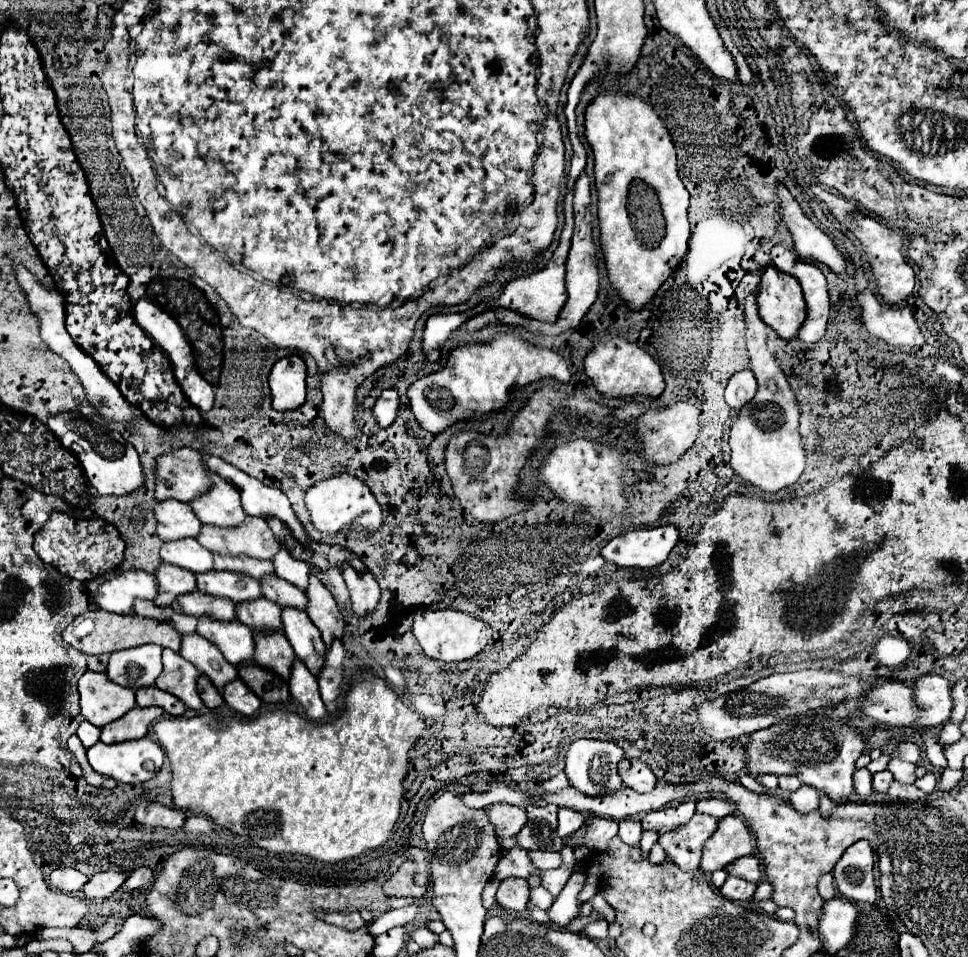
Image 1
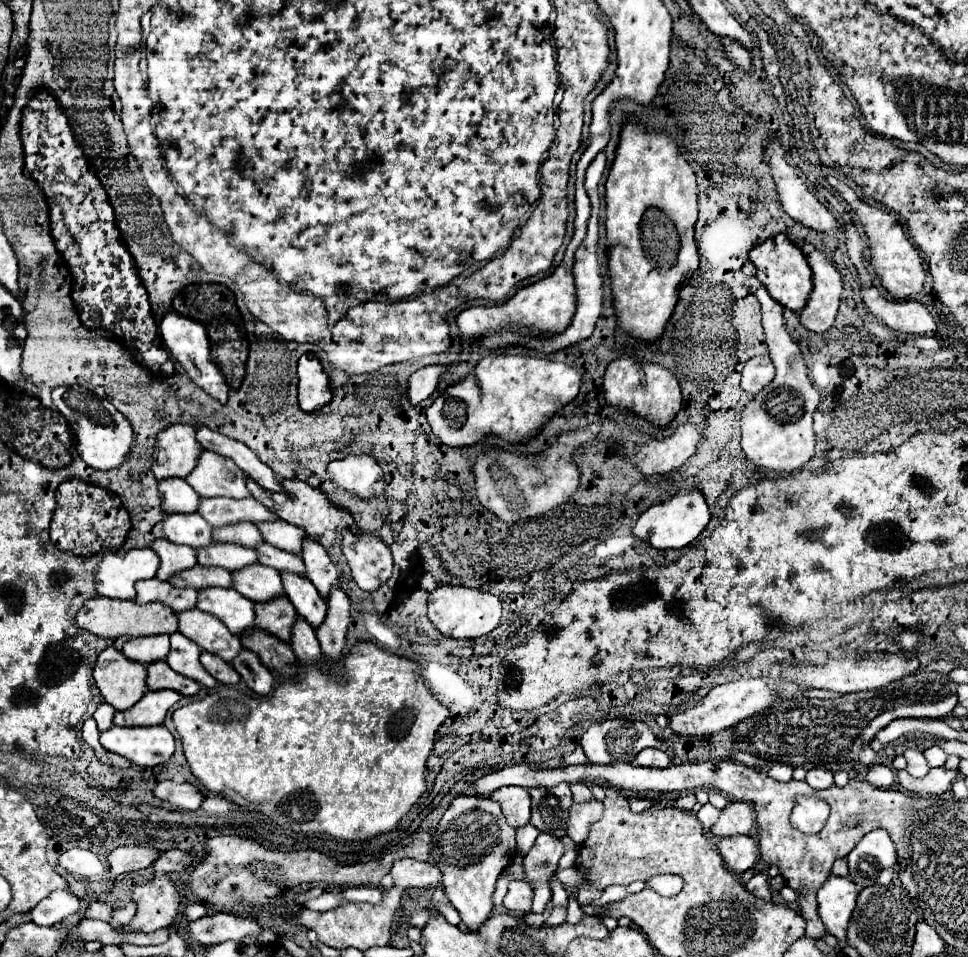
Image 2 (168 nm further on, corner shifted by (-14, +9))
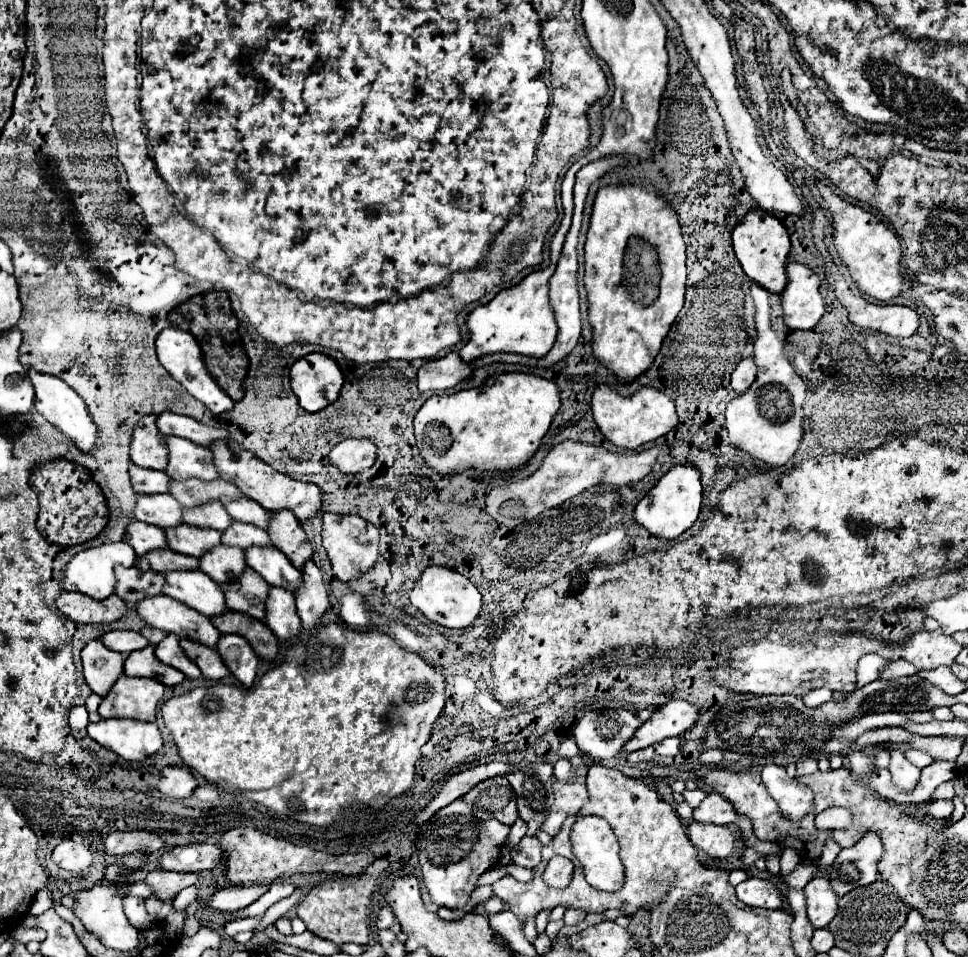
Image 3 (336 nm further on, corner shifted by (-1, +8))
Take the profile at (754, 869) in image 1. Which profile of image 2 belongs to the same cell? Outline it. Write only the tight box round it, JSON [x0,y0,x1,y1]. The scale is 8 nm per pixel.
[717,836,759,872]

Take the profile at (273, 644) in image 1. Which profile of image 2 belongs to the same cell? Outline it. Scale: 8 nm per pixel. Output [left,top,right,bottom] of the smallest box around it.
[255,596,297,644]

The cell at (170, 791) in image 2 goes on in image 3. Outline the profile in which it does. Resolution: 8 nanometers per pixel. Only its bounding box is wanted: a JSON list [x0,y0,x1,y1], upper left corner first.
[158,767,198,799]

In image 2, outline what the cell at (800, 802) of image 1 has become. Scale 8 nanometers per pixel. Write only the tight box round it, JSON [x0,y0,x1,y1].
[805,768,833,790]

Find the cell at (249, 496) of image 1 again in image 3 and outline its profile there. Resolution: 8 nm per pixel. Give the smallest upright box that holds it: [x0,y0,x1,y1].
[156,413,232,445]

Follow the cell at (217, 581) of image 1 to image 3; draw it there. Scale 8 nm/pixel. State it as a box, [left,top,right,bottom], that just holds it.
[164,523,222,557]

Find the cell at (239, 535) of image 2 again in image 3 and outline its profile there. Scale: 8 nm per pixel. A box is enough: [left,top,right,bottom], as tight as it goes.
[182,501,232,531]

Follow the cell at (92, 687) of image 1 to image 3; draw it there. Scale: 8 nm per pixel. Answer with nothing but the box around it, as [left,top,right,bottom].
[82,639,124,697]

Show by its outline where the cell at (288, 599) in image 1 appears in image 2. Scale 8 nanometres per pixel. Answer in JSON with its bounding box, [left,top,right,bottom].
[257,544,305,576]

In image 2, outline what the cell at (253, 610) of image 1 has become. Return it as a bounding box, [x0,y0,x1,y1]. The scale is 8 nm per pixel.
[233,564,285,602]

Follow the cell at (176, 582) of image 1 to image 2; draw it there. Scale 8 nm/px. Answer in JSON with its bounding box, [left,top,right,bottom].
[153,538,197,582]

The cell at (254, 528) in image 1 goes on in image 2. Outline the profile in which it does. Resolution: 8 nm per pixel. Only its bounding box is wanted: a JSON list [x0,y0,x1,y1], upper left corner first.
[199,498,279,528]

